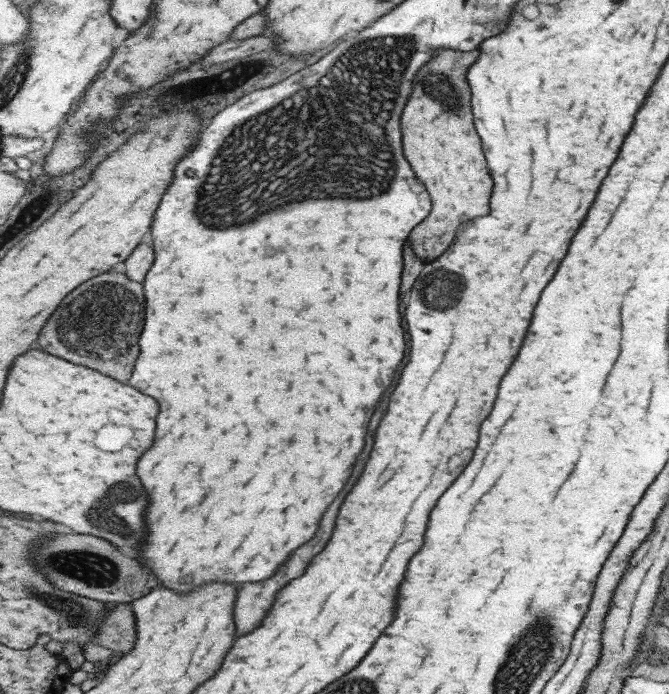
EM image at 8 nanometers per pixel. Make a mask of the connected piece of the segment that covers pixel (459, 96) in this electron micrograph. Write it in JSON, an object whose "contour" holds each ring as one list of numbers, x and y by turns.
{"contour":[[479,49,467,52,461,50,437,50,439,54,424,66,417,74,413,88,413,96,405,108,405,154,413,168,417,168,417,176,425,180,425,186,433,196,431,218,424,220,421,226,413,230,411,246,415,254,423,262,430,263,440,258,457,239,459,226,467,220,487,216,489,214,489,198,493,192,493,178,487,168,481,136,477,134,473,122,473,93,469,85,468,74,471,66,479,60]]}

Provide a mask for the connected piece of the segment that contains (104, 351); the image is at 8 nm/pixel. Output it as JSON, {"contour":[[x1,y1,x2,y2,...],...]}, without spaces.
{"contour":[[113,269,83,283,77,287,77,292,71,292,65,298,65,314,63,314,63,308,59,308,52,315,49,324,45,324,44,330,41,331,37,347,45,348,49,354,60,356,69,362,101,370,121,382,127,382,133,376,137,356,141,354,139,338,141,338,143,326,145,326,144,284,129,278,126,273,121,274]]}

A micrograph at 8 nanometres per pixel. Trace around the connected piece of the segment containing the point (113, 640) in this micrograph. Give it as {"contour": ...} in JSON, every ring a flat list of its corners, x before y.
{"contour":[[116,603,101,621,95,643,110,649,117,656,133,650,137,633,137,618,131,603]]}

